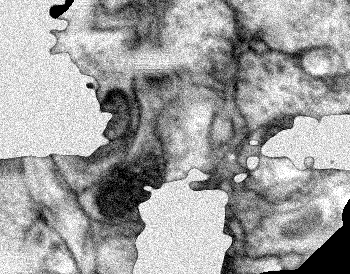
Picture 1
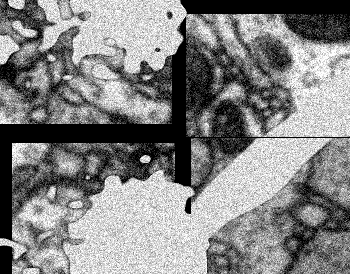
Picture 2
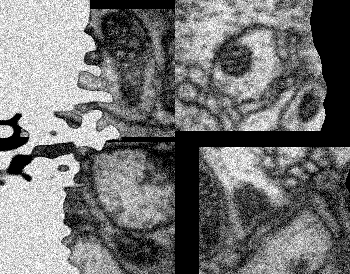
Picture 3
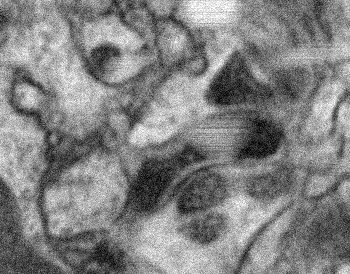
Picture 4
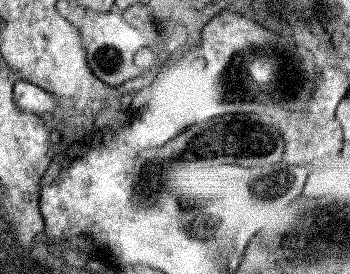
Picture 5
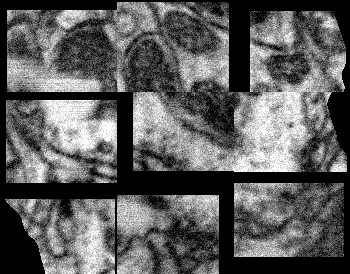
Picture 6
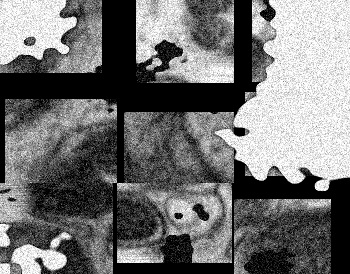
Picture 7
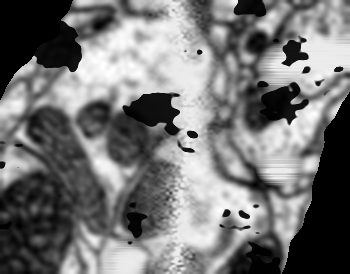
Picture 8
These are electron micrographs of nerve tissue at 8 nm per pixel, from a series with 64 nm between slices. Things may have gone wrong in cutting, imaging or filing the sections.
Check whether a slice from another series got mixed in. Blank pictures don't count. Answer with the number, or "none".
2

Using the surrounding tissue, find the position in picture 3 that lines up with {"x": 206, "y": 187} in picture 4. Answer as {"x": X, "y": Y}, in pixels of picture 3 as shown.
{"x": 129, "y": 40}

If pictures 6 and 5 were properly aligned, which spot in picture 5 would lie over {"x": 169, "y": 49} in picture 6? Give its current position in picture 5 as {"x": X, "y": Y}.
{"x": 260, "y": 165}

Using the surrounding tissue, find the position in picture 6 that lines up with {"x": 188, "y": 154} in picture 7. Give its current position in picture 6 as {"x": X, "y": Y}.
{"x": 288, "y": 196}

